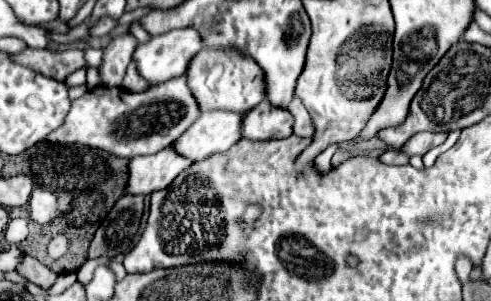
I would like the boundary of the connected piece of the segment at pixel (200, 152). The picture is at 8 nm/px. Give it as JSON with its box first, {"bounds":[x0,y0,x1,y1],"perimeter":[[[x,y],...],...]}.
{"bounds":[173,112,243,162],"perimeter":[[[205,112],[173,142],[173,150],[193,162],[205,160],[213,152],[225,152],[241,140],[239,120],[243,114],[237,112]]]}

